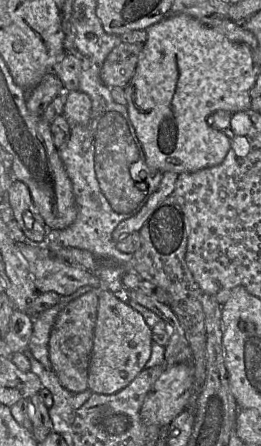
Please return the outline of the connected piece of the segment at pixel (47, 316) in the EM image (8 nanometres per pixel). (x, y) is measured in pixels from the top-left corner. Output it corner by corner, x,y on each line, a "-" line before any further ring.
83,286
71,295
61,296
56,305
34,317
33,331
28,348
34,358
38,360
45,369
52,369
49,360
49,339
57,315
69,302
92,290
94,290
92,286

